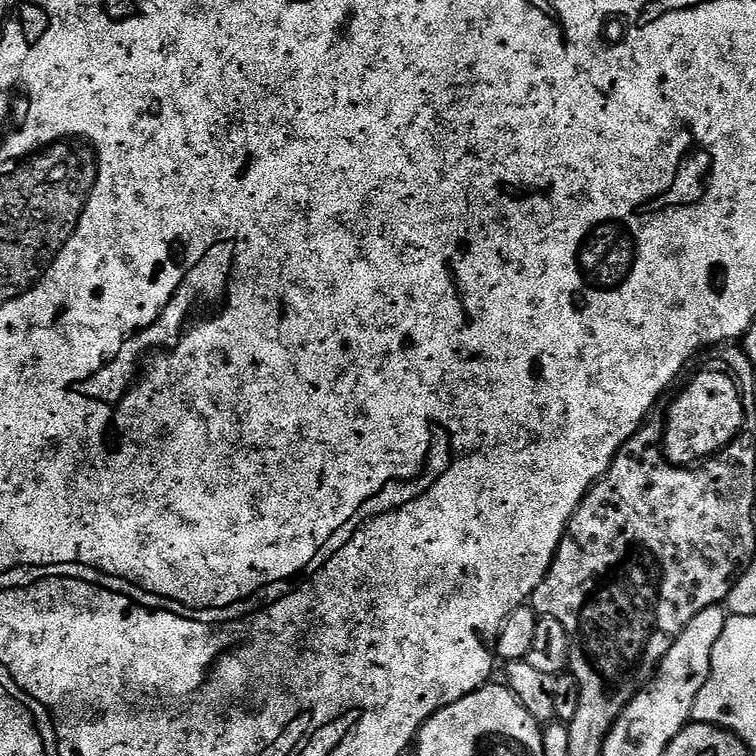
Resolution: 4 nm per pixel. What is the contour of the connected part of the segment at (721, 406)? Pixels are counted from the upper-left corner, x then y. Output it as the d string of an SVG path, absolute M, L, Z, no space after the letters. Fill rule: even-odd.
M725 371L702 372L688 386L688 388L669 406L664 429L664 454L672 464L687 467L709 459L721 449L725 448L743 429L744 402L735 380Z

